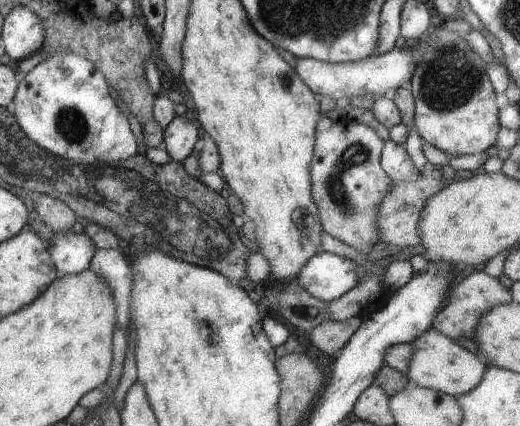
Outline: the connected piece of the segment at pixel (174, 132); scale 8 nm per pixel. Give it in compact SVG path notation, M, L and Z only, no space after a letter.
M184 116L174 118L164 127L162 147L174 162L181 162L189 153L193 143L199 139L195 121L187 121Z

